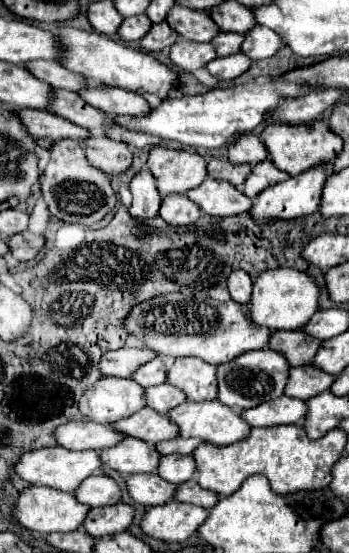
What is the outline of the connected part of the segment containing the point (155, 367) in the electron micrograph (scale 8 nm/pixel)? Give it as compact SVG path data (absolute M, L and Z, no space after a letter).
M154 358L154 360L148 362L146 366L140 366L140 368L132 374L132 378L134 378L140 386L144 386L144 388L162 384L162 382L166 382L166 366L164 366L162 358Z

